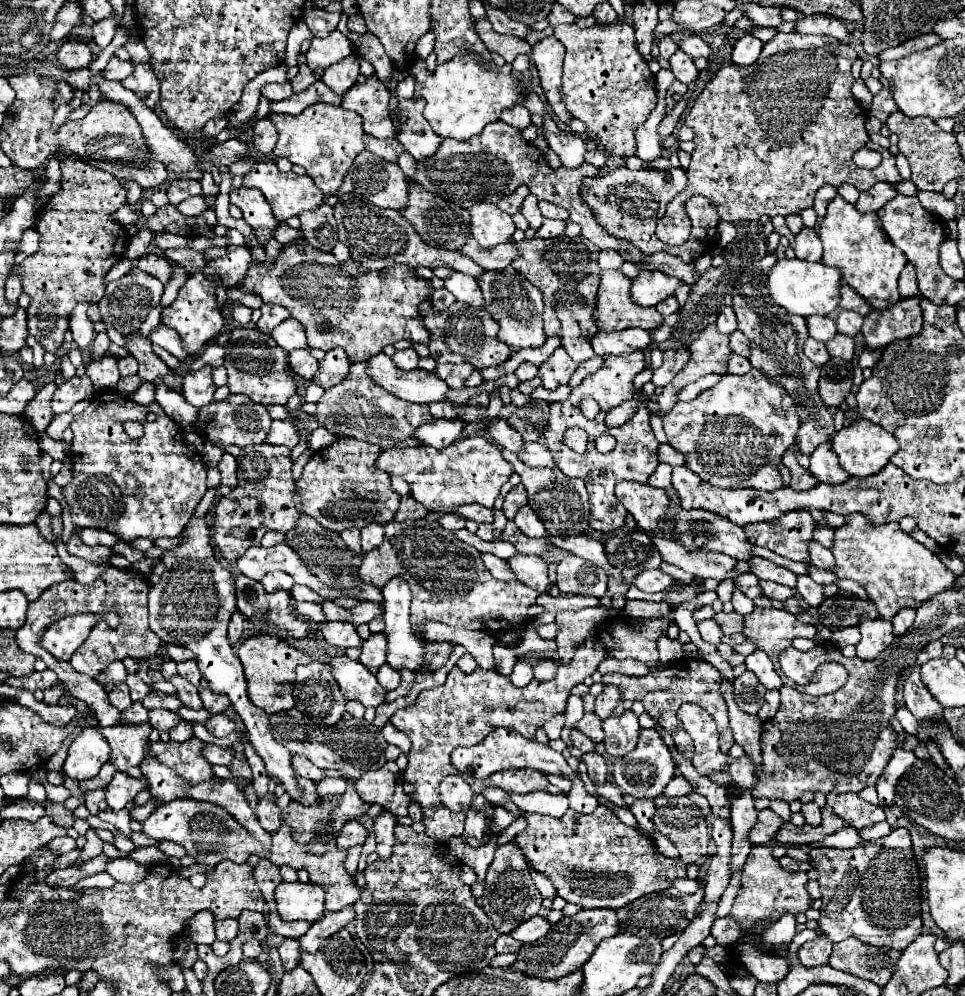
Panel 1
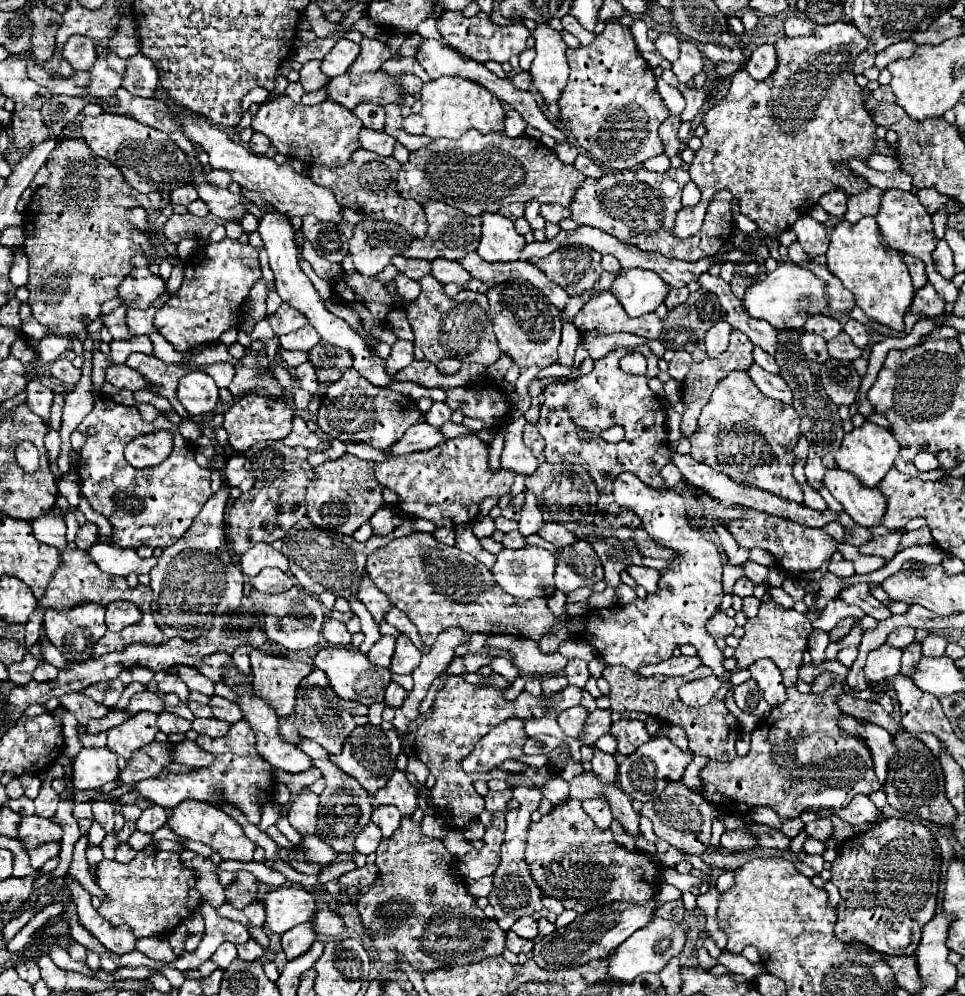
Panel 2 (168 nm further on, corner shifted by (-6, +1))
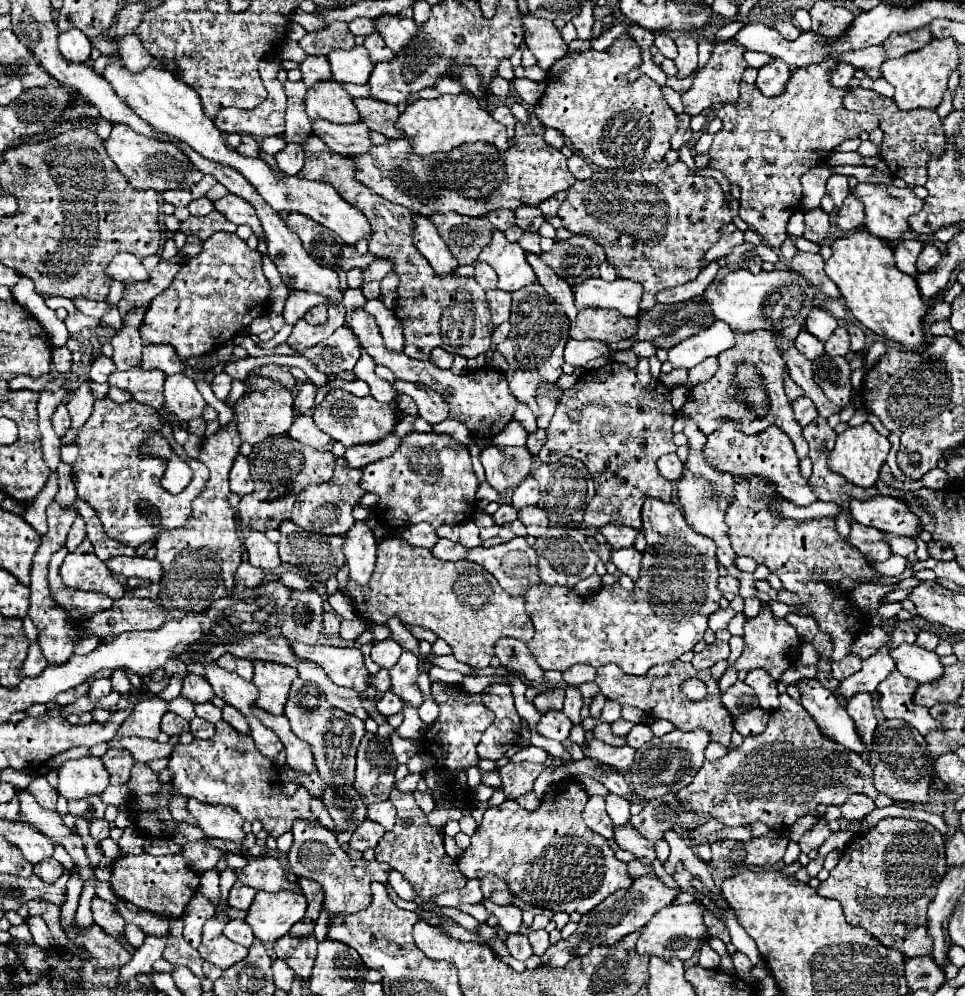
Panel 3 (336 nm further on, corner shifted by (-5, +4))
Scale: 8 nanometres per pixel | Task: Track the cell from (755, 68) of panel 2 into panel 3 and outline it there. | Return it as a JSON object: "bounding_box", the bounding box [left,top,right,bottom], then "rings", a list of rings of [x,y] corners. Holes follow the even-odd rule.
{"bounding_box":[755,58,791,98],"rings":[[[775,58],[773,62],[769,62],[759,70],[755,84],[767,98],[775,98],[785,92],[789,78],[791,78],[789,66],[785,66],[785,62],[781,62],[779,58]]]}

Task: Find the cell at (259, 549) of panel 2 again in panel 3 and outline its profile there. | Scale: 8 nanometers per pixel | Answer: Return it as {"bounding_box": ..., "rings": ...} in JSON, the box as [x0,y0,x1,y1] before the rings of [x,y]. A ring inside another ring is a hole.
{"bounding_box":[245,532,281,570],"rings":[[[251,532],[245,544],[249,552],[249,564],[263,570],[275,570],[281,564],[277,544],[269,542],[263,532]]]}

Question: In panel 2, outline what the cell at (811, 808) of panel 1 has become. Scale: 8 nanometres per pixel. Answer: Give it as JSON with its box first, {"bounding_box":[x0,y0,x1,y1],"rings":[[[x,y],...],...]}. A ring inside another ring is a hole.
{"bounding_box":[806,817,832,841],"rings":[[[826,817],[824,819],[816,819],[812,823],[806,823],[806,831],[808,831],[810,837],[820,839],[820,841],[826,841],[826,839],[832,837],[832,823]]]}

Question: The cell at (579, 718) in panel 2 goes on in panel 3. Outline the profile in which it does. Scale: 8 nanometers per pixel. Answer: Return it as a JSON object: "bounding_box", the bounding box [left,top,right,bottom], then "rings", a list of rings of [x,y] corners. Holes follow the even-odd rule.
{"bounding_box":[537,710,571,742],"rings":[[[551,710],[551,712],[543,714],[541,720],[537,722],[537,732],[545,738],[563,742],[571,732],[571,722],[569,722],[569,718],[565,718],[563,712]]]}

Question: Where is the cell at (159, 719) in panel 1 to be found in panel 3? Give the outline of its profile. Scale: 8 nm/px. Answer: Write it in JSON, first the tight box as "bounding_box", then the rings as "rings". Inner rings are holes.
{"bounding_box":[161,712,189,736],"rings":[[[167,712],[163,716],[163,720],[161,720],[161,730],[165,734],[169,734],[169,736],[179,736],[179,734],[183,734],[183,732],[189,730],[189,722],[183,720],[181,716],[173,714],[173,712]]]}

